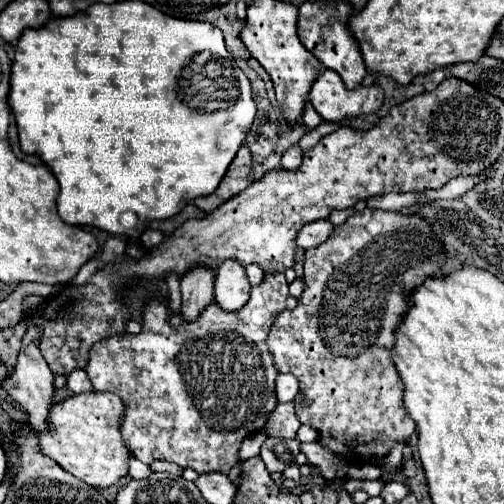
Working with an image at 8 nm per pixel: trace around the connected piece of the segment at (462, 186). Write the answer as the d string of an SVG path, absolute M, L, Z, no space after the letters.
M481 173L481 175L477 175L477 177L457 177L457 179L449 181L449 183L443 187L443 195L445 195L445 197L439 197L439 189L437 189L437 191L435 191L435 199L453 199L453 197L459 197L459 195L463 195L465 191L473 189L473 185L475 185L477 181L481 181L483 175L485 175L485 173Z

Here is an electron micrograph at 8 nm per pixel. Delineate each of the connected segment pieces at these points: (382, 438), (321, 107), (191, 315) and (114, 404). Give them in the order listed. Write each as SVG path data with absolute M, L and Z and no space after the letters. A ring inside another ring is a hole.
M363 209L363 211L357 211L353 213L343 225L337 225L333 227L333 233L331 237L313 247L313 249L307 249L305 251L305 275L303 275L303 281L305 281L305 291L303 295L299 297L299 305L295 309L285 309L281 311L275 321L273 321L273 327L269 331L269 337L267 337L267 347L273 355L273 363L277 367L277 373L291 373L299 379L299 395L295 397L293 405L295 405L295 413L299 417L301 423L313 427L319 435L319 443L323 447L327 447L331 453L335 453L337 457L341 457L343 461L351 463L351 465L359 465L371 457L385 457L389 455L389 451L397 445L397 443L405 443L409 439L409 435L415 431L415 423L407 417L405 413L405 407L403 407L403 381L391 361L391 347L393 347L393 327L399 325L403 313L405 313L405 293L413 291L415 287L419 287L427 277L433 277L433 275L441 275L441 265L443 265L443 247L439 243L439 239L433 235L429 223L413 213L413 215L403 215L403 213L387 213L387 211L381 211L381 209Z
M325 69L313 83L309 101L325 121L341 121L343 117L377 111L383 103L383 89L371 85L349 91L335 71Z
M191 267L181 279L181 313L185 319L197 319L199 313L213 301L215 271L209 267Z
M113 393L73 395L55 403L55 409L49 409L49 427L45 431L29 427L29 433L37 439L39 451L59 463L67 473L89 483L91 487L111 487L127 475L127 459L131 455L121 439L121 417L123 405Z

